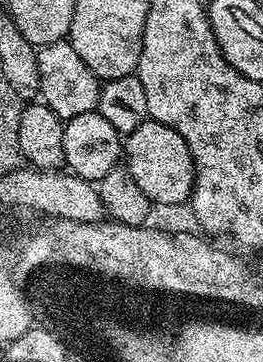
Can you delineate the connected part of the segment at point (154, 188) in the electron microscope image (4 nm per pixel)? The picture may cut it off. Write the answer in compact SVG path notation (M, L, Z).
M144 120L135 130L128 133L123 140L123 164L131 170L131 178L135 178L139 190L147 194L154 205L181 204L193 195L193 159L191 150L187 150L187 142L171 126L163 126L163 122Z

